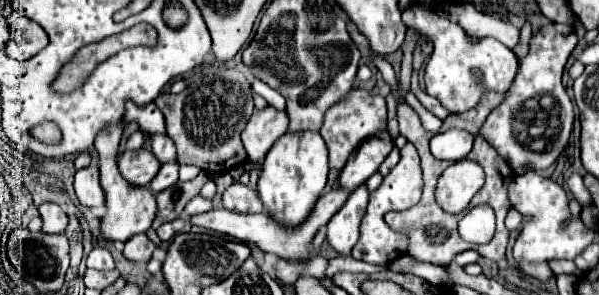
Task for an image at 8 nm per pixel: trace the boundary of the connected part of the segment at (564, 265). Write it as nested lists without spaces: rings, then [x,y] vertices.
[[[550,261],[548,265],[554,271],[554,275],[558,275],[558,273],[578,273],[578,269],[572,261]]]

